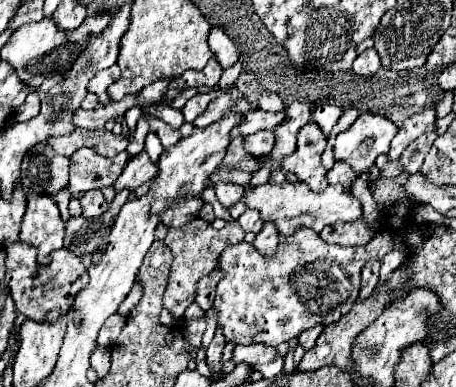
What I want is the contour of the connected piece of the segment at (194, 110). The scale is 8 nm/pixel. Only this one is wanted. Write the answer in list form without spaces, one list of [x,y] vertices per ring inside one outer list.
[[[231,87],[212,89],[208,93],[192,97],[182,109],[185,122],[192,123],[200,114],[206,111],[208,104],[219,95],[229,91]]]

